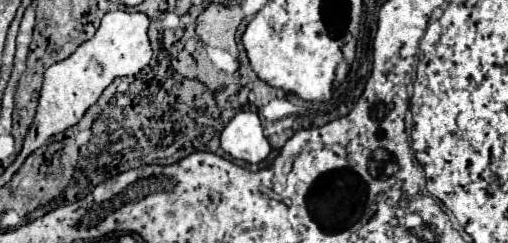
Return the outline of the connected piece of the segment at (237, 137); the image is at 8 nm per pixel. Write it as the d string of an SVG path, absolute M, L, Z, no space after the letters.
M252 110L238 112L222 130L220 146L226 154L244 162L262 162L270 154L260 116Z

